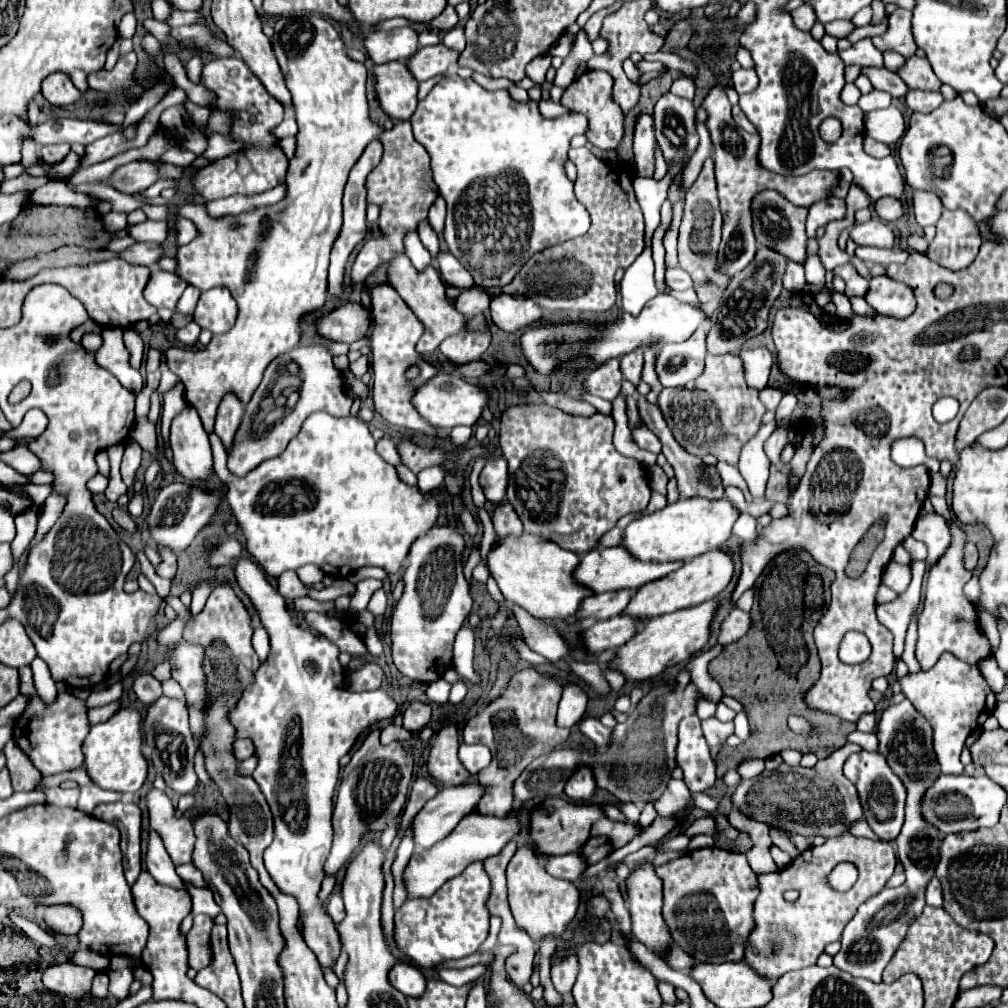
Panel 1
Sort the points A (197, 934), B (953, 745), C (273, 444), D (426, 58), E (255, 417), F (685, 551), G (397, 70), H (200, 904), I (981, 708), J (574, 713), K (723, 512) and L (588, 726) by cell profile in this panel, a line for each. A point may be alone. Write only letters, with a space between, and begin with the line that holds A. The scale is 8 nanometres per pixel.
A
B I
C E
D
F K
G
H
J
L

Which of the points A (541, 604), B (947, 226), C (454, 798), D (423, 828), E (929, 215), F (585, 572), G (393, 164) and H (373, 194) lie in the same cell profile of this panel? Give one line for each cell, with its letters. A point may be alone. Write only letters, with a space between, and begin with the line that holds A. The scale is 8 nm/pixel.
A
B
C D
E
F
G H

